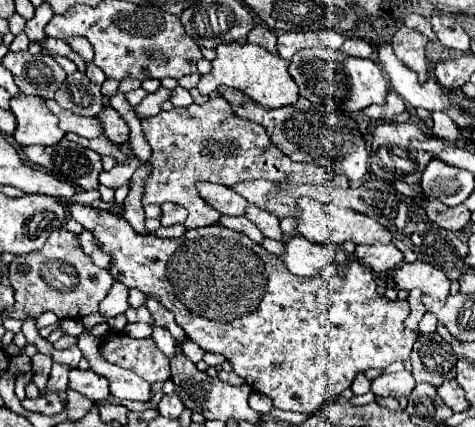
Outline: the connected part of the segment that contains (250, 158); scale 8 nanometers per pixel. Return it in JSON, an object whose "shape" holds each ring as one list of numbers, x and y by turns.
{"shape":[[211,97,205,105,191,103,189,107,173,107,155,117,141,121,143,133,153,149,149,159,153,171,145,183,142,205,161,205,165,201,183,205,188,211,186,229,197,229,217,223,219,215,205,205,197,193,197,181,211,181,221,185,235,185,239,181,271,179,293,185,333,183,335,173,307,163,295,163,283,155,269,139,267,131,251,119,239,117,225,97]]}

